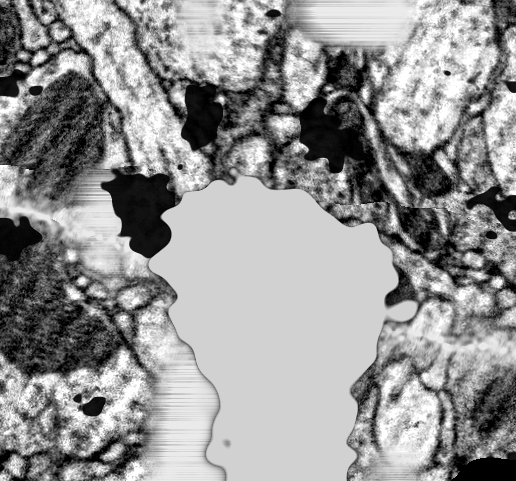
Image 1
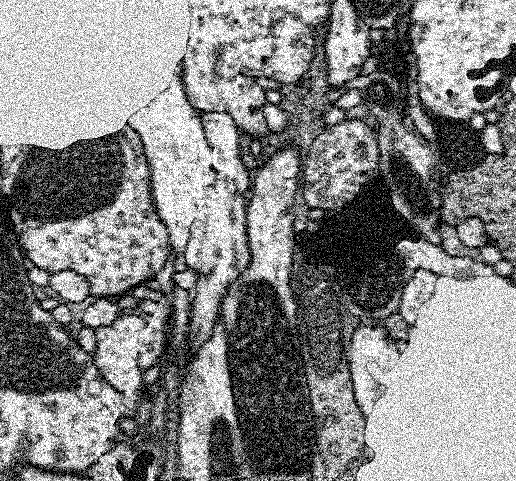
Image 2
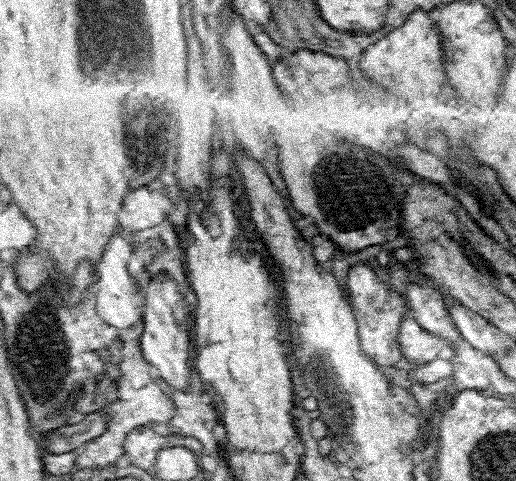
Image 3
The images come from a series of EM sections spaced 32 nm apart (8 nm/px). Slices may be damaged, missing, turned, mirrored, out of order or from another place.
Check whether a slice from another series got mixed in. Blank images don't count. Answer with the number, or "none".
3

